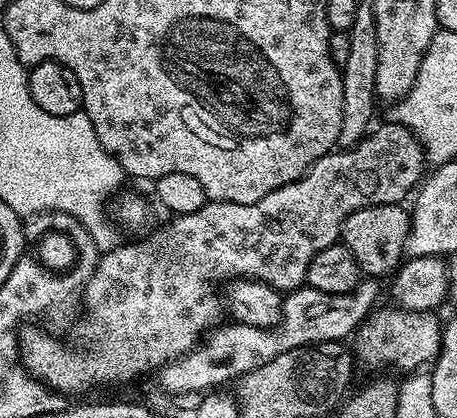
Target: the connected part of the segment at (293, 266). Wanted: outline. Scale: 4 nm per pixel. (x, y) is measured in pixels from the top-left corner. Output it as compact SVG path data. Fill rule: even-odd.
M378 124L352 147L323 155L298 181L263 195L255 203L206 200L199 211L169 219L173 221L155 230L142 245L117 245L106 253L104 250L97 258L91 279L85 281L85 310L73 329L73 341L60 341L45 329L22 328L17 334L22 367L29 376L62 395L89 393L100 385L125 385L144 373L160 370L170 361L178 361L198 345L204 334L222 324L223 297L219 289L217 293L220 281L256 279L278 291L302 288L311 259L319 251L338 244L341 227L351 214L363 207L404 202L404 197L418 188L427 169L425 150L407 127L388 124Z

